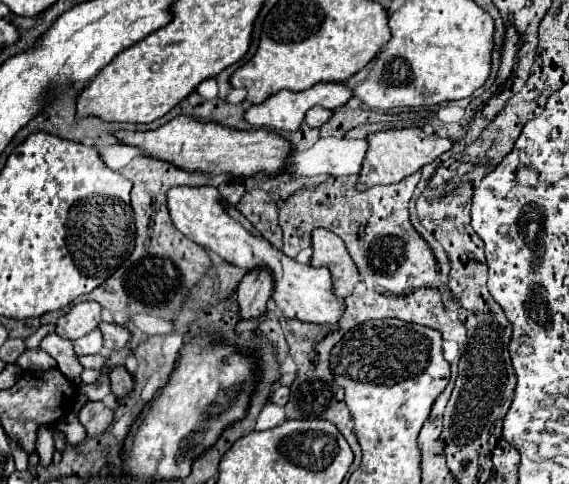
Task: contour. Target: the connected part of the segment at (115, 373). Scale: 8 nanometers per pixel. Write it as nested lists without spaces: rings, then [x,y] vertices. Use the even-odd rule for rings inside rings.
[[[113,367],[109,371],[109,381],[111,381],[111,391],[115,397],[123,397],[133,389],[133,377],[125,367]]]

